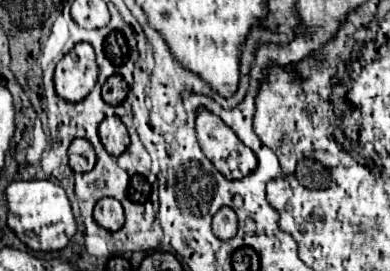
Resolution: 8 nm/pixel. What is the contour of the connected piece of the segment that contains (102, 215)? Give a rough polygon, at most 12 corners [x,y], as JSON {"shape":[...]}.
{"shape":[[101,199],[95,205],[95,221],[107,231],[125,223],[117,199]]}

